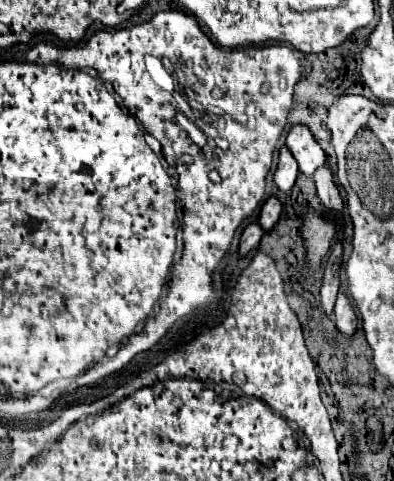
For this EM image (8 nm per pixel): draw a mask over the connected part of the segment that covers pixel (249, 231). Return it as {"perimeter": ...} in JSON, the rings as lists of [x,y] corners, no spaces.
{"perimeter":[[[259,223],[247,225],[245,231],[243,231],[243,235],[241,235],[241,241],[239,241],[239,253],[241,253],[241,255],[247,255],[249,251],[257,249],[257,245],[259,245],[263,233],[265,233],[265,231],[261,229]]]}

